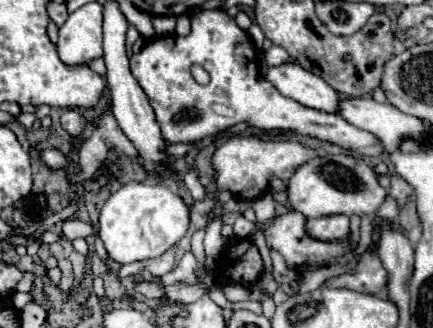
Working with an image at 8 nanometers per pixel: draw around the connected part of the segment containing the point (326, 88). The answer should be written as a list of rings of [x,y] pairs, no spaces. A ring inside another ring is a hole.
[[[287,62],[277,68],[269,68],[267,80],[271,84],[275,84],[275,88],[279,88],[279,92],[283,96],[293,98],[307,108],[323,110],[329,114],[339,112],[341,96],[323,78],[303,70],[295,62]]]

